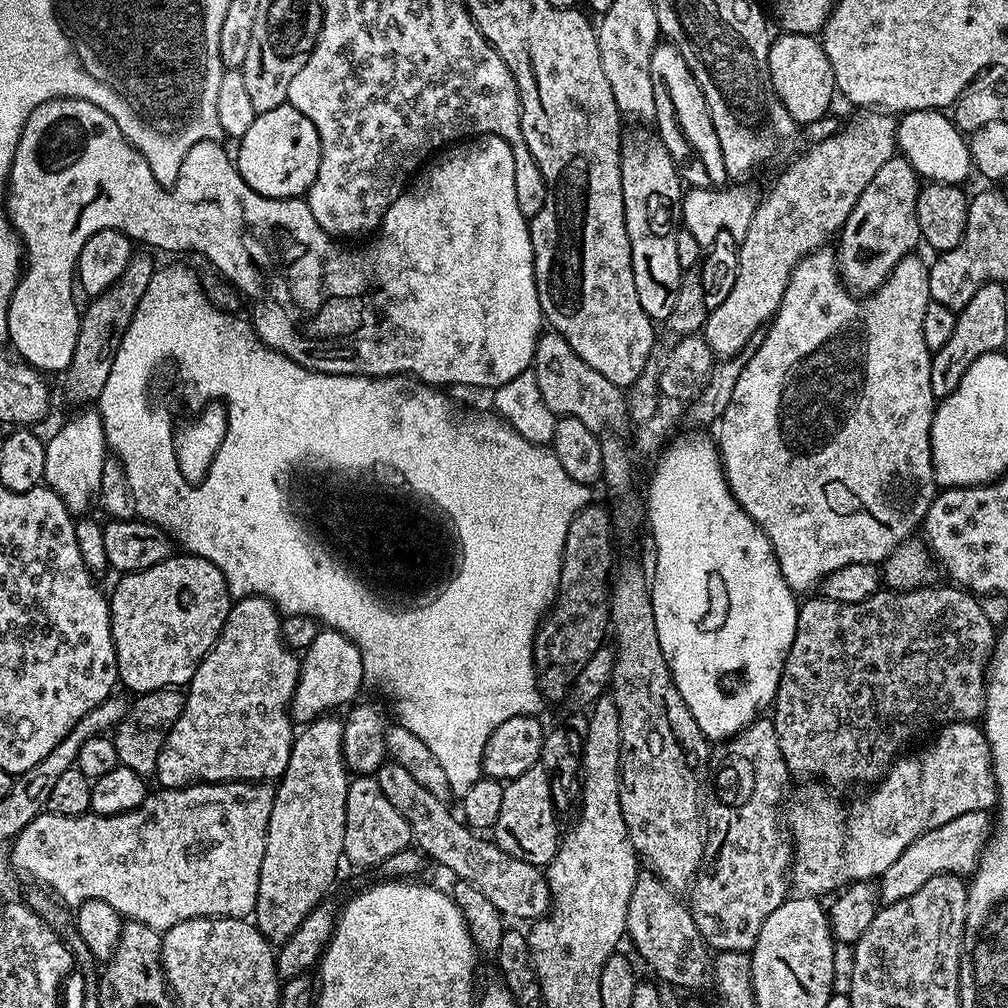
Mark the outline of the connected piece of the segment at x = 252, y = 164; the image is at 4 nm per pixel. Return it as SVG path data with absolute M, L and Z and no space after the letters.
M285 102L254 118L254 126L239 137L240 153L234 156L240 176L258 194L275 200L300 198L316 180L320 165L320 139L314 122L306 114Z

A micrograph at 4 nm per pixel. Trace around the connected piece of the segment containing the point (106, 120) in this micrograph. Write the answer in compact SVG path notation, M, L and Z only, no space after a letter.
M51 100L32 111L20 131L6 183L7 215L14 221L18 232L32 240L28 269L17 279L8 301L8 340L20 351L19 357L25 363L44 374L67 373L74 358L82 315L81 309L76 309L76 296L72 293L82 246L86 246L88 239L98 234L98 230L107 228L119 228L129 240L144 244L163 235L166 216L162 211L162 199L166 192L159 184L148 163L132 147L106 110L85 100Z

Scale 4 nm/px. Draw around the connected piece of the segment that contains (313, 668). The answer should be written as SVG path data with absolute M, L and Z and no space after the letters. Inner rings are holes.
M324 628L317 631L314 642L305 649L301 661L300 680L294 697L294 718L305 724L329 711L332 706L347 705L366 678L361 651L344 632Z

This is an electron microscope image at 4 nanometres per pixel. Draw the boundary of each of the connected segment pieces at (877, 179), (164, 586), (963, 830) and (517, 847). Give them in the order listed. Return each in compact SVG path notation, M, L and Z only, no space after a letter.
M903 158L886 161L882 170L870 178L870 186L862 190L862 198L858 198L850 218L838 233L840 245L834 255L834 268L839 283L853 297L865 298L881 288L888 281L894 266L898 266L904 256L915 249L912 247L916 243L921 243L916 217L917 191L917 174Z
M172 554L146 570L123 573L116 589L110 592L112 641L116 647L118 680L135 694L187 685L196 673L196 667L204 661L204 655L212 651L233 606L234 600L228 595L222 570L201 556L183 555Z
M987 811L958 814L958 818L946 822L946 826L938 826L914 838L914 842L910 842L910 846L906 846L906 850L898 854L898 862L891 864L879 881L878 887L883 903L890 905L896 900L901 900L903 896L914 894L914 890L918 890L918 886L926 886L930 878L942 876L942 870L966 870L967 868L976 870L972 861L979 861L990 840L988 815Z
M537 766L526 770L526 774L507 781L504 784L504 793L502 794L502 811L498 813L498 822L494 829L494 841L497 847L515 859L537 866L546 866L551 862L556 857L558 847L558 836L556 840L558 813L552 804L551 780L549 770L544 769L544 766Z

